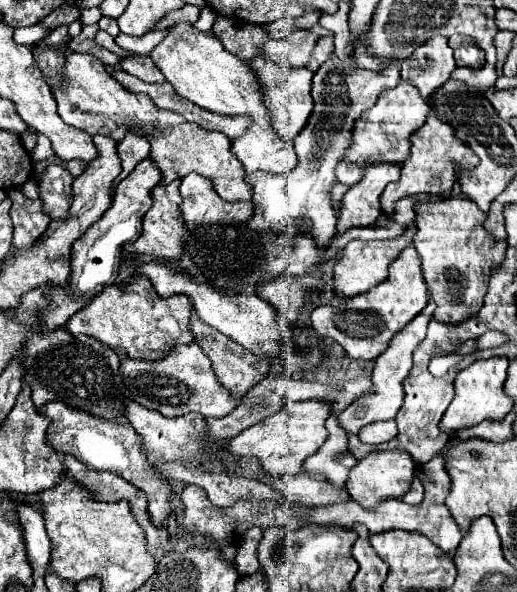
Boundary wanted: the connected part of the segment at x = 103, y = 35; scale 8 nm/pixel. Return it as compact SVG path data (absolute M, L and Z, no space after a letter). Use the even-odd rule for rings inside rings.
M98 31L96 33L96 43L100 45L100 47L104 47L104 49L108 49L108 51L112 51L112 53L116 53L116 55L120 55L120 57L128 57L128 55L134 55L134 53L130 53L130 51L126 51L126 49L122 49L122 47L118 47L116 45L116 41L106 33L106 31Z

